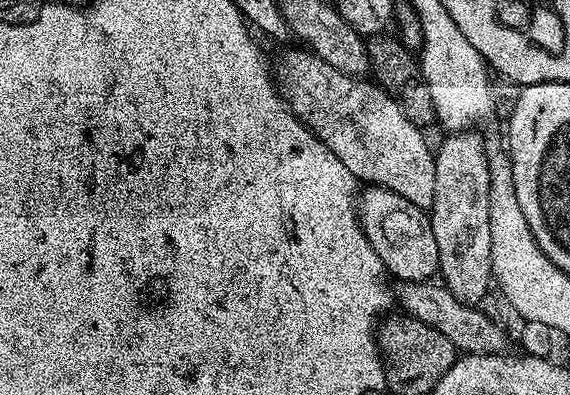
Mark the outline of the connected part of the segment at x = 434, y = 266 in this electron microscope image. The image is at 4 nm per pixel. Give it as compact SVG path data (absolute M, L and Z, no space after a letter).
M366 185L359 194L357 216L361 223L361 230L367 236L371 248L375 248L375 256L379 256L382 267L390 275L393 273L397 282L427 282L438 277L441 269L439 244L435 244L435 232L431 228L429 214L426 211L411 204L411 200L403 200L403 196L399 196L387 188Z

